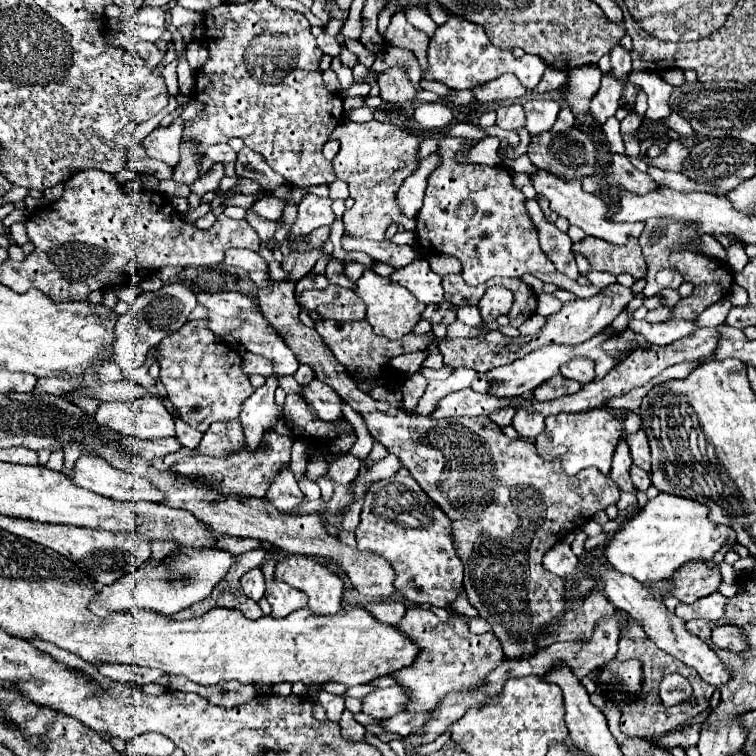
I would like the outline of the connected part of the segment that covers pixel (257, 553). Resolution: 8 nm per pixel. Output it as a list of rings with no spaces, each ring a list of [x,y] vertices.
[[[257,548],[253,552],[247,552],[247,554],[241,554],[237,556],[235,563],[229,569],[229,574],[217,584],[217,588],[211,592],[211,596],[207,596],[205,600],[181,610],[179,614],[175,614],[173,618],[195,618],[195,616],[201,616],[205,612],[209,612],[211,608],[217,608],[217,606],[223,606],[223,608],[235,608],[235,610],[241,610],[245,612],[247,618],[261,618],[263,612],[259,608],[259,604],[255,600],[249,600],[241,588],[240,578],[244,574],[245,565],[256,565],[259,567],[262,565],[267,557],[267,551],[263,548]]]

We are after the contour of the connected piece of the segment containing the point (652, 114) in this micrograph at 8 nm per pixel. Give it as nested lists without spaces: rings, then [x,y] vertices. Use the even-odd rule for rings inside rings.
[[[651,70],[629,72],[625,82],[640,86],[646,93],[648,109],[645,116],[647,119],[659,120],[671,114],[669,96],[673,92],[673,86],[663,82],[657,76],[657,72],[651,72]]]

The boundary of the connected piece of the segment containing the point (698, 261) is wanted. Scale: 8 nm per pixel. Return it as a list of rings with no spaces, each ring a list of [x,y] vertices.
[[[673,252],[673,256],[669,256],[671,264],[683,274],[685,282],[693,284],[693,294],[689,298],[681,298],[673,308],[671,308],[671,316],[683,318],[683,320],[695,320],[707,306],[711,306],[713,302],[717,302],[719,298],[727,296],[729,286],[733,282],[733,274],[729,272],[727,264],[703,254],[695,254],[695,252]]]

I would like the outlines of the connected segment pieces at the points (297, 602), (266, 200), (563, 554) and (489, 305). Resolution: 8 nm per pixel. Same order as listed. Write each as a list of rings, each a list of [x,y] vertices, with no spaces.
[[[277,580],[267,584],[265,598],[271,604],[273,618],[281,618],[281,616],[291,614],[293,610],[307,608],[307,600],[305,600],[305,594],[301,590],[289,586],[289,584],[281,584]]]
[[[263,196],[261,200],[257,200],[251,210],[267,220],[279,220],[283,214],[283,200],[275,198],[275,196]]]
[[[559,542],[555,544],[543,558],[543,566],[557,574],[557,576],[571,576],[575,570],[577,570],[577,556],[571,552],[571,546],[567,542]]]
[[[491,286],[479,300],[483,322],[495,322],[497,316],[509,314],[511,306],[513,306],[513,294],[503,286]]]

